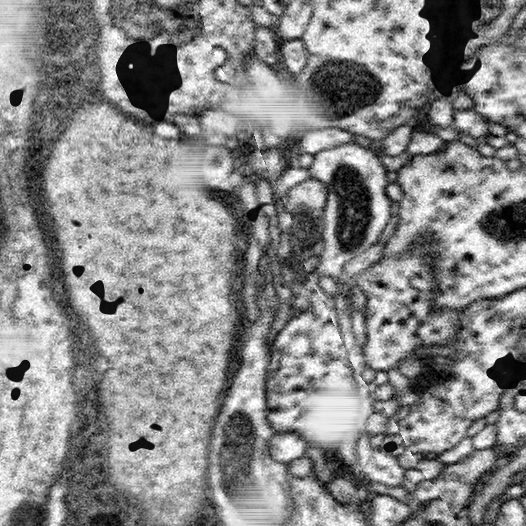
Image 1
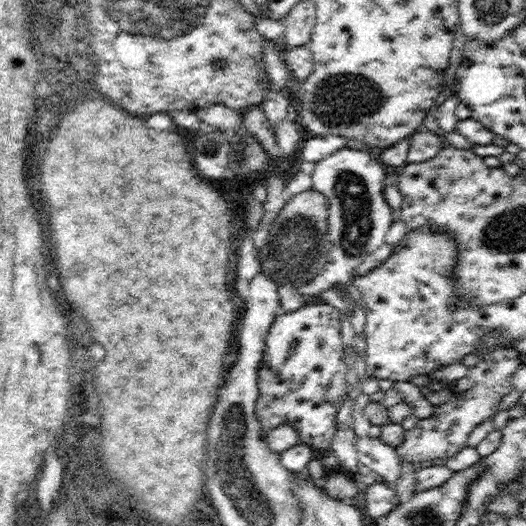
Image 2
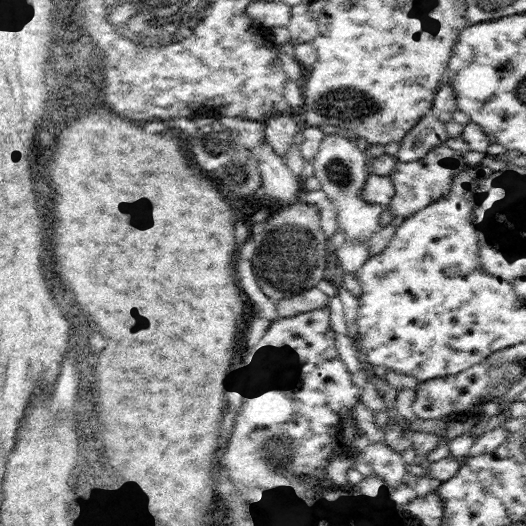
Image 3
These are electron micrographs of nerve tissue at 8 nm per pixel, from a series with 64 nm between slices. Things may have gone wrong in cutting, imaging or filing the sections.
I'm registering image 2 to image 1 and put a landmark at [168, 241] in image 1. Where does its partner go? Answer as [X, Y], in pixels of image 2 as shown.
[164, 232]

